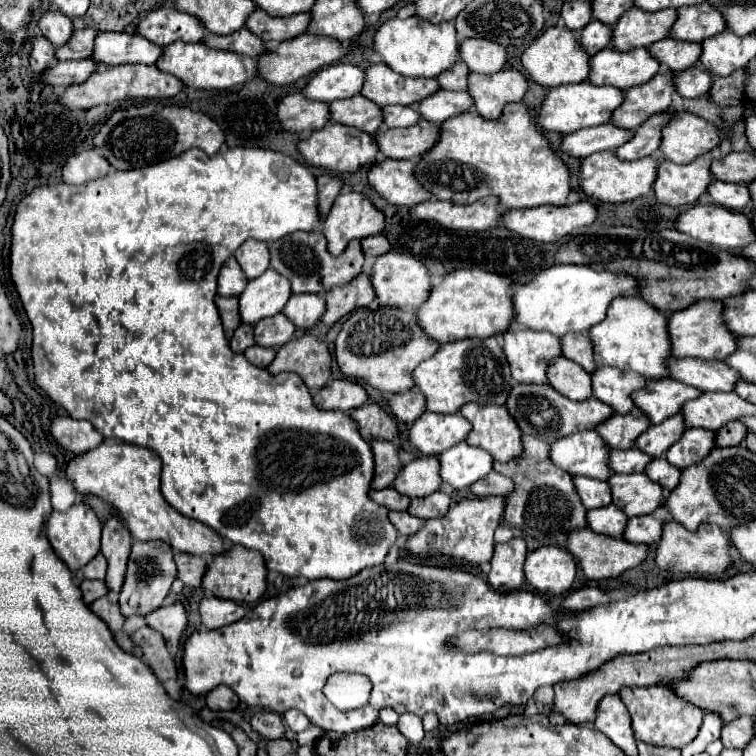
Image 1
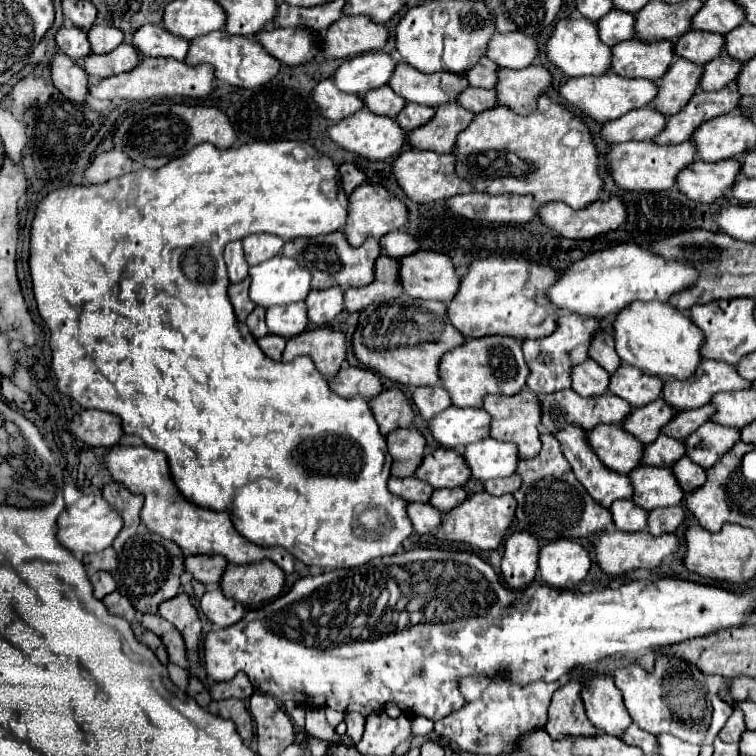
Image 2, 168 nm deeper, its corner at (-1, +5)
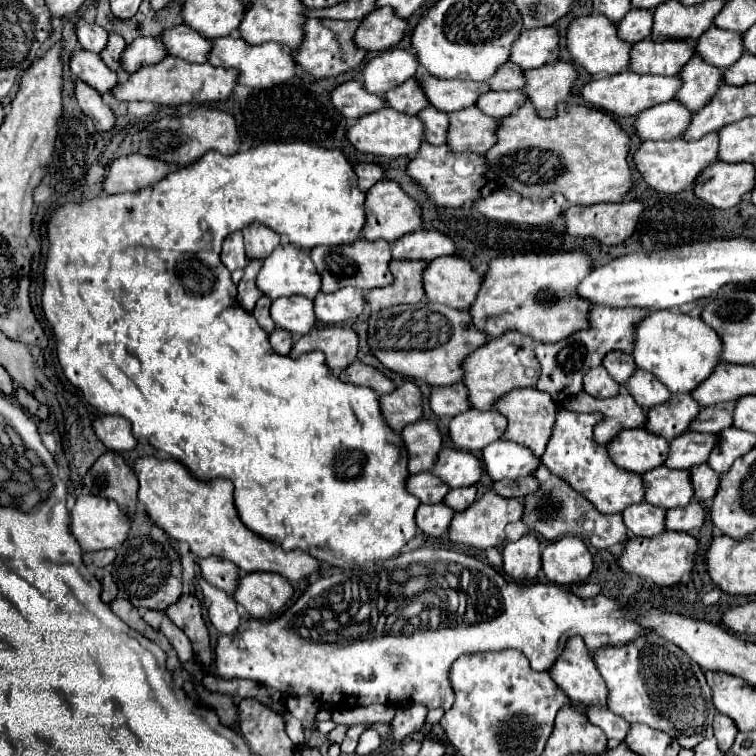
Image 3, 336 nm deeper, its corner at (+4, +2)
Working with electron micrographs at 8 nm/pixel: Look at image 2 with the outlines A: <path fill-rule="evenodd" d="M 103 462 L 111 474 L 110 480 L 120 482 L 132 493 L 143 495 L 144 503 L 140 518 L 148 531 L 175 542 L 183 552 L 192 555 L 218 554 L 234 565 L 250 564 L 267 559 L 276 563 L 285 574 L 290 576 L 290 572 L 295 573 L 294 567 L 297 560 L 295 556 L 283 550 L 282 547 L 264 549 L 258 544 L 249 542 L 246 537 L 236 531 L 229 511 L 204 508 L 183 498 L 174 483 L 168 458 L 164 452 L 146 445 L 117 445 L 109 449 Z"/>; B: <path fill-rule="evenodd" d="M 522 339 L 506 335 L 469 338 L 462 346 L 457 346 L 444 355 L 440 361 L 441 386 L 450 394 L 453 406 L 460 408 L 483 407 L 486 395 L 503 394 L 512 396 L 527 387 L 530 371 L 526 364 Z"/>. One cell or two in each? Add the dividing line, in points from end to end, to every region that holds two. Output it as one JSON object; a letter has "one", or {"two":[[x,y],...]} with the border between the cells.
{"A":"one","B":"one"}

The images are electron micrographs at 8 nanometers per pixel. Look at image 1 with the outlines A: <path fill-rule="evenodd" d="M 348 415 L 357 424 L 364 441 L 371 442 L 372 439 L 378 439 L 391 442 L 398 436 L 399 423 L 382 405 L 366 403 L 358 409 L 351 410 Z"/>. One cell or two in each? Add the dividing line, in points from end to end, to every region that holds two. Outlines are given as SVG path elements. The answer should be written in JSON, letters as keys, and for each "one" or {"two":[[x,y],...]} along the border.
{"A":"one"}

